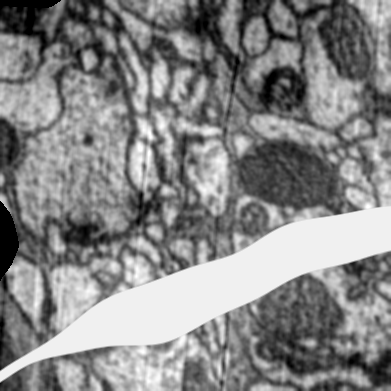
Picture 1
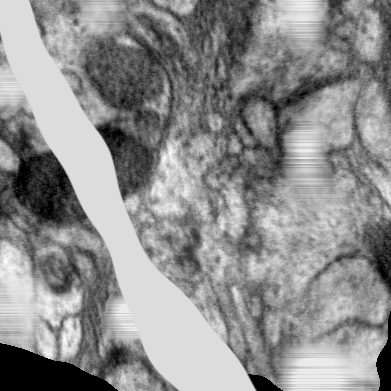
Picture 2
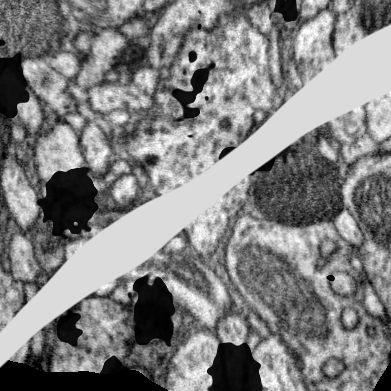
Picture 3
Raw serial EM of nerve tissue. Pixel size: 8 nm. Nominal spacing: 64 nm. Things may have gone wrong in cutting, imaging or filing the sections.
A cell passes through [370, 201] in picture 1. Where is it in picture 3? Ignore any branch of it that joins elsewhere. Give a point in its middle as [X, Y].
[347, 226]

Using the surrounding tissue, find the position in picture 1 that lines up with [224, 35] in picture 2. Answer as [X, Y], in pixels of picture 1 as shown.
[210, 382]

